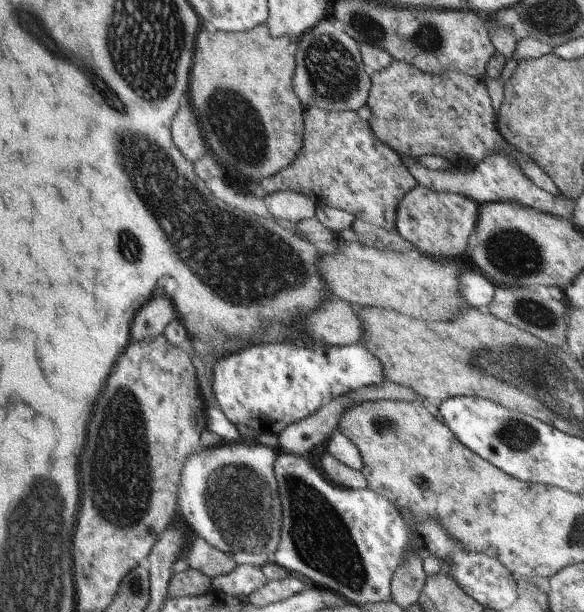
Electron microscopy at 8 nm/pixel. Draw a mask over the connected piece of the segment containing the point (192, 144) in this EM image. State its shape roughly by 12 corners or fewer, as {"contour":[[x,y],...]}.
{"contour":[[192,106],[176,115],[176,144],[192,162],[208,151]]}

